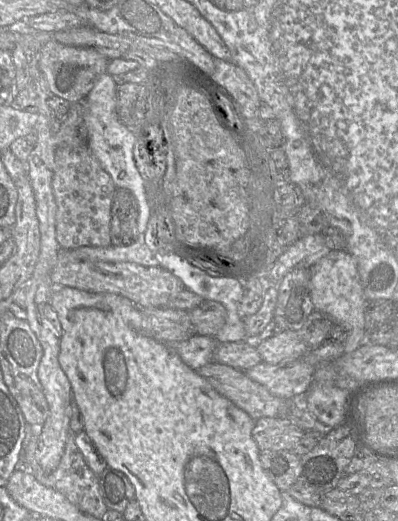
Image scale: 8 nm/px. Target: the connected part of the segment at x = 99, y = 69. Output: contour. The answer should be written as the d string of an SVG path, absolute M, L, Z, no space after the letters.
M50 39L42 47L39 58L40 71L52 95L70 104L83 102L93 88L96 78L106 73L108 63L109 60L94 49L66 46L54 39Z

